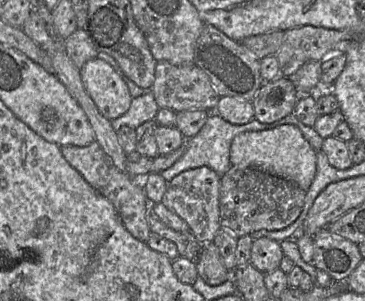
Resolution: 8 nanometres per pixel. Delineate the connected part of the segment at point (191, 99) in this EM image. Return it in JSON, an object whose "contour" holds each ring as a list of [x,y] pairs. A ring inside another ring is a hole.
{"contour":[[[167,61],[157,62],[151,92],[159,108],[167,108],[175,112],[197,109],[215,111],[220,99],[208,75],[195,63],[177,66]]]}

